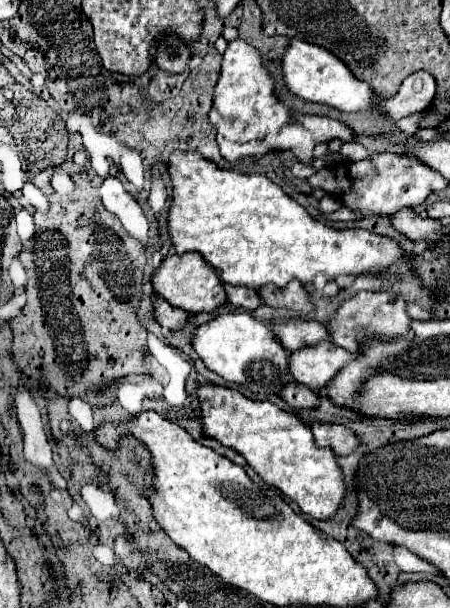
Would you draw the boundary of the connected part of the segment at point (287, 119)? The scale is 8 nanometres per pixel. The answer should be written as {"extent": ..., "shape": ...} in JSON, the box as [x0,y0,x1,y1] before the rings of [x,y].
{"extent":[209,39,355,163],"shape":[[[241,39],[229,41],[223,53],[221,75],[215,85],[213,107],[209,113],[211,123],[217,127],[217,143],[221,155],[235,163],[245,157],[261,159],[271,151],[293,151],[303,163],[313,163],[313,147],[327,143],[329,139],[355,141],[355,133],[349,125],[331,117],[293,115],[273,93],[273,77],[263,69],[259,51]]]}

